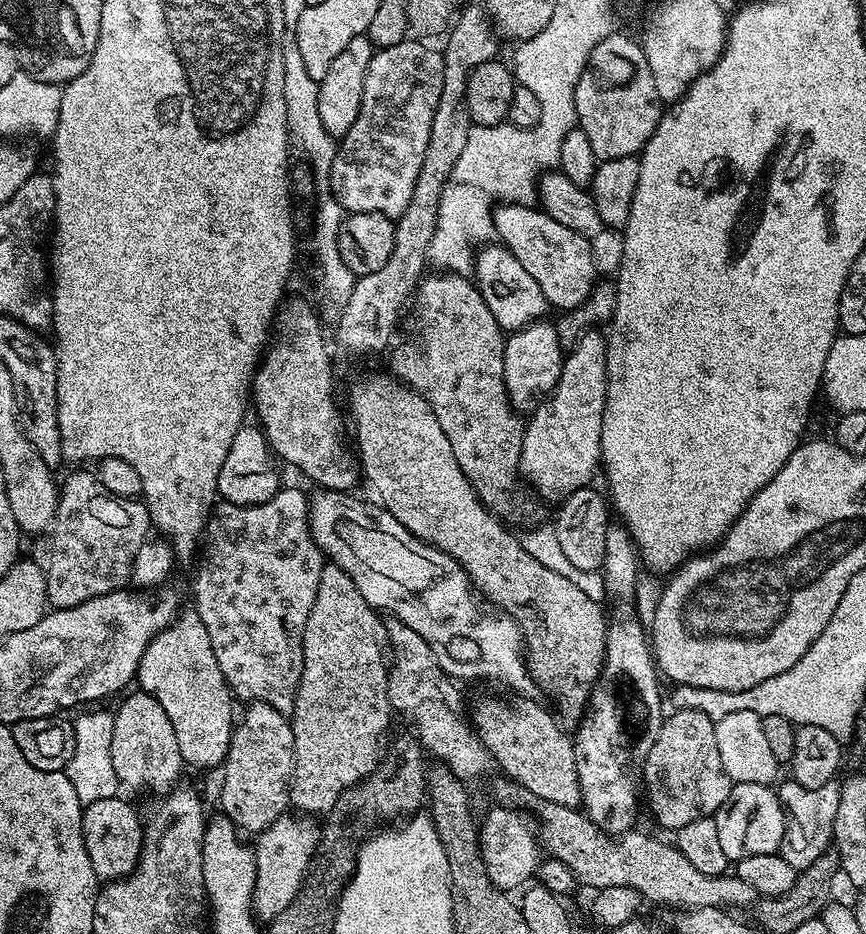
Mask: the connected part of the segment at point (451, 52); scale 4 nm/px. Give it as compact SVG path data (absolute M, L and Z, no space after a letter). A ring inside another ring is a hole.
M476 4L467 8L468 5L457 15L447 33L448 41L442 46L445 78L430 129L430 146L427 147L422 171L418 174L418 183L410 198L410 206L406 206L406 210L395 221L394 250L388 261L374 270L374 274L366 274L357 279L354 290L350 290L350 302L346 302L342 318L334 325L334 332L340 339L341 346L356 356L363 352L380 352L384 347L389 347L388 339L396 332L400 307L415 293L425 275L424 267L429 267L428 251L438 222L438 202L442 198L444 183L446 178L450 178L450 170L454 170L454 162L458 162L458 157L462 155L466 138L470 138L470 130L474 126L466 106L466 86L470 82L470 76L474 74L474 70L478 70L478 66L482 66L482 62L490 62L498 56L497 29L489 13L481 5L481 9Z

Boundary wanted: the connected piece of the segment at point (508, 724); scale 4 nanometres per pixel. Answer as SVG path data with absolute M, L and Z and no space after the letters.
M484 696L477 702L476 708L474 704L470 719L495 767L497 764L507 779L521 784L529 797L536 799L537 796L537 801L575 808L580 804L580 783L573 737L560 729L561 721L549 712L532 700L503 704L492 696Z

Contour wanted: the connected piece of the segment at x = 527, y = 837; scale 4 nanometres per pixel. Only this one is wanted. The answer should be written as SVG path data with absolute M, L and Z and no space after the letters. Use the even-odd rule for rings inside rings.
M495 806L495 807L496 808L490 809L489 812L485 814L484 824L482 820L482 823L479 825L479 845L481 857L484 859L485 866L488 868L488 874L490 879L492 879L494 887L501 890L511 890L510 888L517 888L517 890L520 890L523 889L525 885L527 885L529 881L531 881L533 877L537 875L538 869L540 867L540 861L542 859L542 845L538 839L538 832L537 829L534 827L534 824L531 824L531 822L528 821L527 818L524 817L522 813L520 813L523 811L513 810L511 807L508 806Z

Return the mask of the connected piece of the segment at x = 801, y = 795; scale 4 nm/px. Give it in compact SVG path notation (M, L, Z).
M785 779L784 785L779 785L778 795L784 806L785 822L782 834L782 846L779 855L790 862L798 870L808 868L817 861L822 853L829 851L833 843L832 831L834 818L838 814L838 794L840 787L837 783L827 784L818 790L806 790L806 786L798 786L794 779Z

